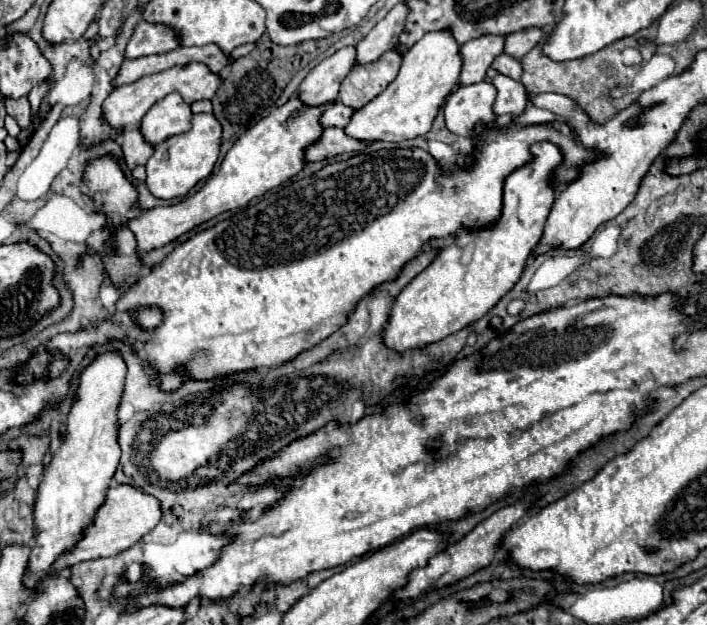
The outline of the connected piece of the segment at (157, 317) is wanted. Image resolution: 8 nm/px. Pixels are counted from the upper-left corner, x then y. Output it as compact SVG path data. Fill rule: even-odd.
M141 307L135 311L135 321L141 327L157 327L163 321L163 313L155 307Z

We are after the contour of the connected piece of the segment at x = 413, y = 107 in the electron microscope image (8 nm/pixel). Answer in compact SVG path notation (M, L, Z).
M451 31L427 33L417 41L401 61L399 75L395 81L373 101L353 113L353 119L345 125L345 133L353 139L371 143L371 141L405 141L421 137L431 129L431 123L443 105L445 97L459 83L461 73L461 55L459 45L455 43Z

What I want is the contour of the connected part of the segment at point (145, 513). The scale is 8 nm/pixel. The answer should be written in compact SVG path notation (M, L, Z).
M115 485L107 491L105 503L99 507L95 521L89 529L85 529L83 539L75 545L75 549L67 555L61 555L53 571L63 571L75 563L89 561L89 559L99 559L99 557L113 557L131 545L135 545L145 533L149 533L161 519L161 503L157 497L133 487L133 485Z

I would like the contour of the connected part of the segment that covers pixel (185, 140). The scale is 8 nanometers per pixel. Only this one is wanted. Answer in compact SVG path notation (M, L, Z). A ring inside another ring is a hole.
M199 113L191 119L191 129L183 135L169 137L155 147L155 153L147 161L147 189L157 199L185 197L201 179L207 179L217 163L221 145L221 125L211 113Z

